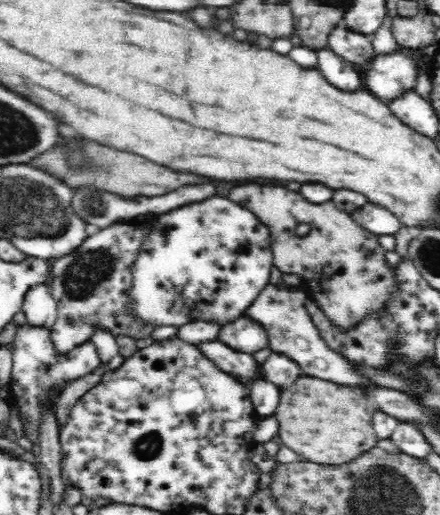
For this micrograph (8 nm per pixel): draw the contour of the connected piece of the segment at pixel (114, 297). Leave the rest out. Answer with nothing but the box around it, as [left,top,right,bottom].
[47,214,155,353]

